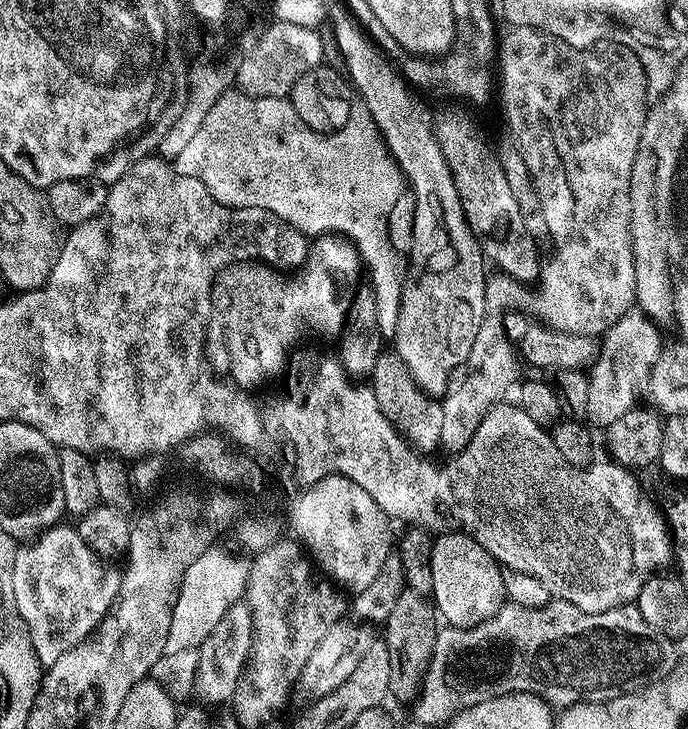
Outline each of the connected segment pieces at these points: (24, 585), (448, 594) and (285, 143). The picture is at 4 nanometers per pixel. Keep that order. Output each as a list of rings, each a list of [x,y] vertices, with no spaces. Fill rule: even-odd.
[[[57,526],[33,542],[17,547],[12,567],[16,605],[24,624],[28,627],[36,651],[35,657],[41,660],[41,665],[44,666],[58,662],[62,653],[91,636],[104,615],[112,608],[112,603],[120,592],[121,573],[108,570],[108,566],[82,542],[75,527],[64,527]]]
[[[459,530],[437,535],[432,542],[432,573],[431,599],[435,611],[444,615],[445,625],[454,628],[478,626],[478,622],[486,622],[486,618],[506,603],[501,565],[476,541],[475,536],[466,536]]]
[[[229,90],[211,107],[194,138],[175,158],[174,167],[178,174],[198,178],[215,200],[231,208],[258,206],[258,210],[270,210],[270,214],[290,227],[312,236],[344,235],[352,241],[366,265],[367,275],[368,272],[372,275],[370,288],[377,305],[399,305],[406,268],[403,263],[400,265],[401,253],[390,246],[388,223],[398,194],[406,190],[406,176],[372,116],[352,114],[338,131],[325,134],[310,130],[310,126],[294,114],[292,101],[287,98],[248,97],[239,90]],[[323,192],[352,197],[349,200],[296,200],[296,196],[320,196]]]

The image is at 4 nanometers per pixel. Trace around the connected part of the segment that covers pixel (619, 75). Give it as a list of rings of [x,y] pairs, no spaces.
[[[509,27],[508,33],[503,33],[502,39],[498,44],[498,98],[504,102],[504,116],[508,119],[506,124],[507,131],[515,136],[518,146],[522,150],[522,158],[526,158],[526,166],[530,166],[530,174],[534,178],[534,186],[538,190],[538,198],[542,202],[542,215],[546,218],[548,236],[552,244],[556,247],[556,260],[560,263],[560,272],[580,291],[580,296],[516,296],[511,300],[508,296],[496,296],[490,294],[486,298],[486,310],[482,318],[482,326],[478,326],[478,338],[474,338],[474,350],[466,358],[466,362],[460,365],[454,373],[454,382],[449,383],[444,392],[440,405],[442,406],[442,436],[440,438],[440,448],[448,451],[448,454],[461,452],[474,438],[474,430],[482,422],[482,418],[490,409],[496,407],[505,399],[508,387],[512,383],[515,385],[521,379],[520,364],[521,357],[518,355],[514,344],[508,341],[508,336],[504,333],[504,311],[513,304],[516,308],[536,308],[536,316],[541,325],[552,329],[554,332],[565,332],[566,334],[586,334],[597,338],[603,337],[622,314],[626,314],[636,304],[636,287],[634,286],[634,254],[630,246],[628,237],[628,173],[633,167],[633,153],[637,153],[639,138],[642,135],[643,124],[650,120],[650,93],[648,90],[647,76],[644,73],[642,62],[638,54],[634,54],[632,48],[624,44],[614,44],[611,42],[600,42],[591,47],[576,47],[567,44],[564,40],[559,40],[553,36],[548,36],[544,32],[539,32],[533,28],[514,28]]]

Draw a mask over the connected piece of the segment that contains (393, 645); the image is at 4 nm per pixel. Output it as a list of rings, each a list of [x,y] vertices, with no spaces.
[[[405,590],[394,603],[388,620],[383,621],[384,636],[382,643],[390,650],[390,686],[391,699],[415,701],[424,687],[424,675],[430,666],[430,658],[434,654],[434,642],[438,624],[432,621],[433,607],[427,599],[416,592]]]

